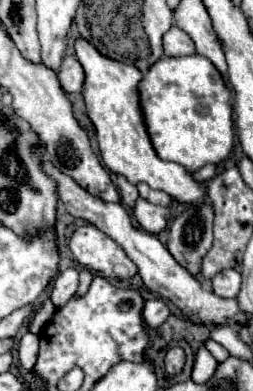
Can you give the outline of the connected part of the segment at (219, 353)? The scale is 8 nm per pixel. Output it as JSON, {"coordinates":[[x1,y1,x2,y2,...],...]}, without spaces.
{"coordinates":[[208,339,208,341,206,341,206,349,208,349,208,351,214,355,214,359,216,359,216,361,220,361,220,363,228,359,226,349,224,349,222,345,218,345,216,341,212,341,212,339]]}

